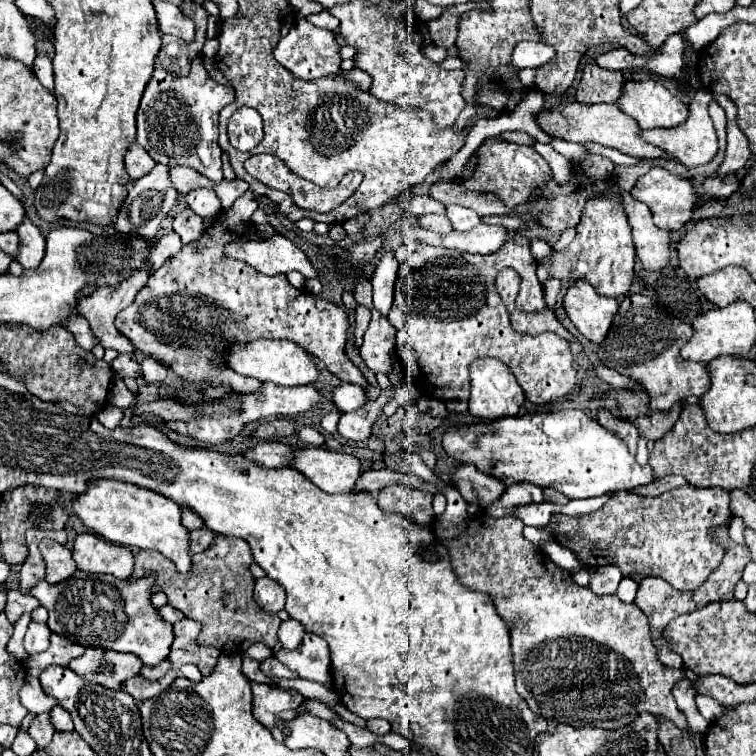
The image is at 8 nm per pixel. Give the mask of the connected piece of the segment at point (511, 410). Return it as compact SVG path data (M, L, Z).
M480 358L470 366L470 400L468 400L468 412L478 418L502 418L502 416L516 416L520 406L524 404L524 392L520 384L516 382L514 374L508 366L494 358Z

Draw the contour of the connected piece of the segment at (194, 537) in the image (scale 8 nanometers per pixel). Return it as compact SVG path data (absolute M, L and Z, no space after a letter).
M206 526L190 532L190 552L196 554L196 552L200 552L200 550L206 550L208 544L214 540L214 536L216 536L216 534L214 534L212 530L208 530Z

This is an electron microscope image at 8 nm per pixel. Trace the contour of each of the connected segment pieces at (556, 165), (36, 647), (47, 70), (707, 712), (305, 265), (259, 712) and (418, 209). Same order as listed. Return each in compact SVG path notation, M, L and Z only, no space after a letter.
M534 140L532 146L536 148L538 154L542 154L542 156L552 164L554 182L556 182L558 186L562 186L562 184L566 184L566 182L572 180L572 174L574 174L574 162L572 162L572 160L564 158L562 154L558 154L550 144L542 144L542 142Z
M30 622L28 632L24 636L24 648L28 654L38 654L48 648L48 638L50 638L50 628L46 624Z
M36 56L36 60L34 60L34 74L38 76L40 84L46 86L48 92L54 92L54 72L52 72L50 60L46 56Z
M696 696L696 706L700 714L708 720L716 720L722 714L722 706L716 700L710 700L708 696Z
M282 234L270 236L266 242L240 242L228 244L226 252L234 258L254 264L262 274L288 274L298 270L304 278L318 278L318 270L310 258Z
M252 682L252 694L254 694L254 716L260 720L266 728L274 728L274 720L278 712L284 710L296 710L304 696L296 690L274 690L270 684L258 684Z
M416 196L410 200L410 212L420 218L424 214L444 214L446 208L444 208L444 204L440 204L438 200L434 200L430 196Z

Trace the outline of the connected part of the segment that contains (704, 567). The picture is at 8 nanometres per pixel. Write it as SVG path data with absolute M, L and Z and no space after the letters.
M682 486L668 490L660 496L638 496L634 492L614 492L610 500L596 512L584 516L566 516L554 514L550 524L546 526L548 532L554 534L554 540L570 550L574 550L582 560L592 566L606 566L614 564L622 570L626 578L642 582L646 576L660 576L668 580L674 588L680 590L694 590L698 588L708 574L718 568L724 552L722 546L714 540L714 530L718 526L728 526L732 512L730 512L730 492L724 488L696 488L696 486Z

